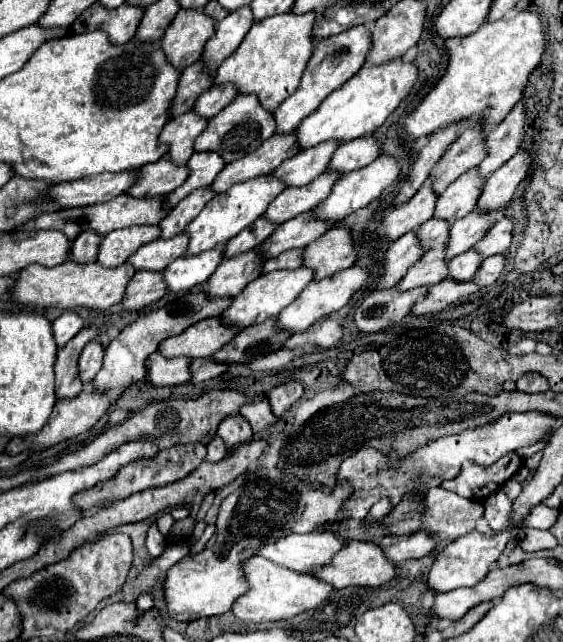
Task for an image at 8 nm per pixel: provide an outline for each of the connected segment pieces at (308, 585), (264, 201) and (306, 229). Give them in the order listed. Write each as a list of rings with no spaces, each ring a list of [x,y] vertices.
[[[258,555],[242,561],[242,571],[244,571],[246,583],[250,587],[234,603],[234,615],[242,621],[264,623],[264,621],[274,621],[274,619],[288,619],[288,617],[294,617],[296,613],[302,613],[304,609],[312,609],[312,607],[320,605],[334,591],[332,585],[318,581],[312,575],[296,573],[292,569],[274,565],[272,561],[258,557]]]
[[[262,175],[262,177],[254,177],[250,181],[238,183],[232,189],[228,189],[222,195],[216,195],[212,201],[206,203],[206,207],[200,211],[200,215],[190,221],[190,225],[186,225],[184,235],[188,235],[190,243],[186,249],[186,255],[198,255],[204,251],[214,249],[216,245],[224,245],[228,239],[232,239],[234,235],[238,235],[244,227],[252,225],[258,217],[262,217],[270,205],[270,201],[284,189],[284,185],[276,179],[272,179],[270,175]]]
[[[312,211],[310,213],[302,213],[302,215],[282,223],[282,225],[278,225],[276,231],[258,247],[260,255],[264,259],[272,259],[274,255],[278,255],[282,251],[302,249],[310,241],[314,241],[320,235],[324,235],[330,227],[332,227],[330,223],[314,219]]]

